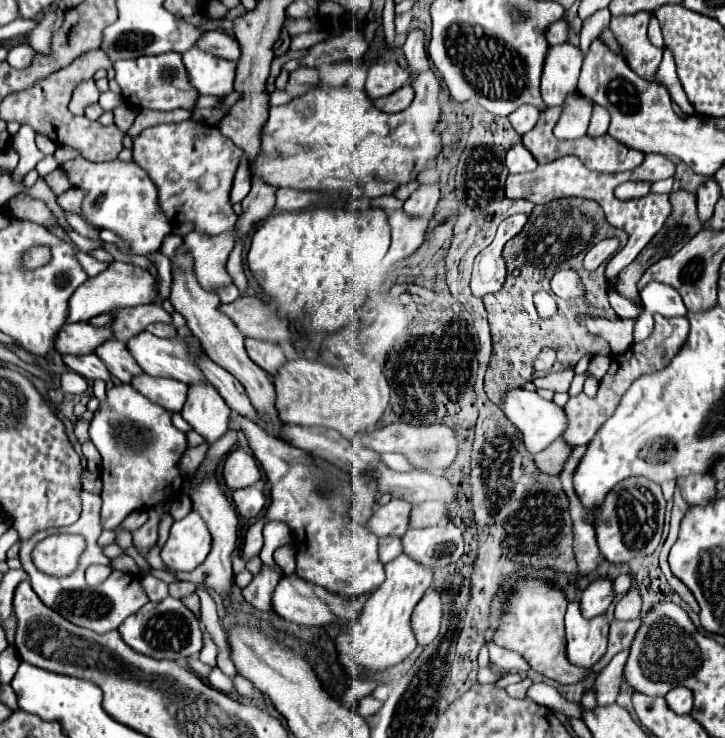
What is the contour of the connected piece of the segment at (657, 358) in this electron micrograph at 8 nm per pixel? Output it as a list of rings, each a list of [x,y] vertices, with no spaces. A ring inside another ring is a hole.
[[[655,314],[653,318],[655,318],[655,328],[653,328],[651,336],[643,342],[633,344],[625,354],[613,358],[609,372],[601,378],[601,384],[599,384],[599,390],[597,390],[595,398],[587,398],[583,392],[569,398],[569,402],[565,405],[567,428],[561,434],[565,444],[569,444],[569,446],[589,444],[593,440],[595,432],[601,428],[601,424],[615,412],[621,396],[629,390],[629,386],[645,374],[653,374],[653,372],[663,370],[673,360],[673,356],[679,352],[679,348],[685,344],[687,334],[689,334],[689,320],[685,316],[663,318],[663,316]]]

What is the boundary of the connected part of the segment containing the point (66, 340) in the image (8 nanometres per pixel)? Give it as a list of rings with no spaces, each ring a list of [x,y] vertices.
[[[87,322],[65,324],[53,340],[55,352],[65,354],[91,354],[99,344],[111,336],[109,328],[95,328]]]

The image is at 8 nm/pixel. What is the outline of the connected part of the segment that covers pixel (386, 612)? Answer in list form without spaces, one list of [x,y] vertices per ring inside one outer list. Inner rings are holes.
[[[403,554],[385,566],[385,574],[385,582],[365,602],[363,614],[359,616],[359,626],[347,626],[347,632],[335,640],[341,664],[353,672],[383,672],[403,662],[417,648],[409,624],[411,612],[423,598],[425,590],[431,586],[433,574]]]

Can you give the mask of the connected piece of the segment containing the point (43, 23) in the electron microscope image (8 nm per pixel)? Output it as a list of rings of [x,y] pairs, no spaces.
[[[49,10],[49,12],[37,22],[35,30],[29,34],[29,42],[31,42],[31,46],[35,48],[35,51],[45,55],[51,53],[51,29],[53,28],[53,24],[55,24],[55,20],[57,20],[57,12],[55,12],[55,10]]]

